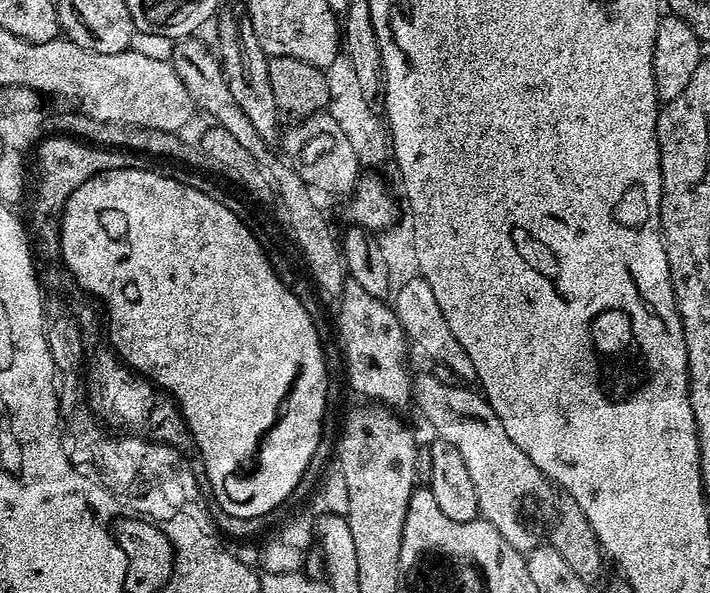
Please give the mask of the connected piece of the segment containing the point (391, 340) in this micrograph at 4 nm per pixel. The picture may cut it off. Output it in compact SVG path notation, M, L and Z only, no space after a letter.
M351 278L345 279L344 295L339 297L340 313L336 324L344 343L344 364L348 367L348 384L364 396L365 401L383 404L386 408L401 410L409 407L412 397L413 373L408 373L408 348L404 330L396 313L379 296L366 294Z

